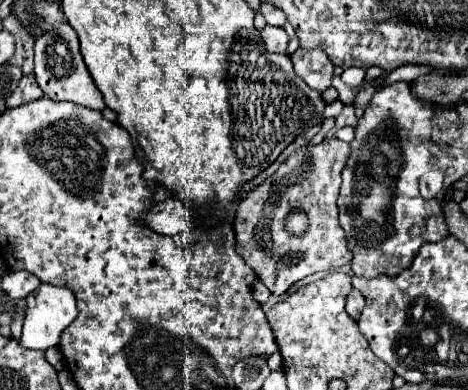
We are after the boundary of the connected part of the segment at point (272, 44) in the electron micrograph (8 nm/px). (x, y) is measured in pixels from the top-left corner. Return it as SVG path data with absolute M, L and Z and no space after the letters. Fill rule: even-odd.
M267 25L267 27L261 31L261 39L263 39L263 45L267 47L269 53L287 53L289 37L287 37L285 29Z

